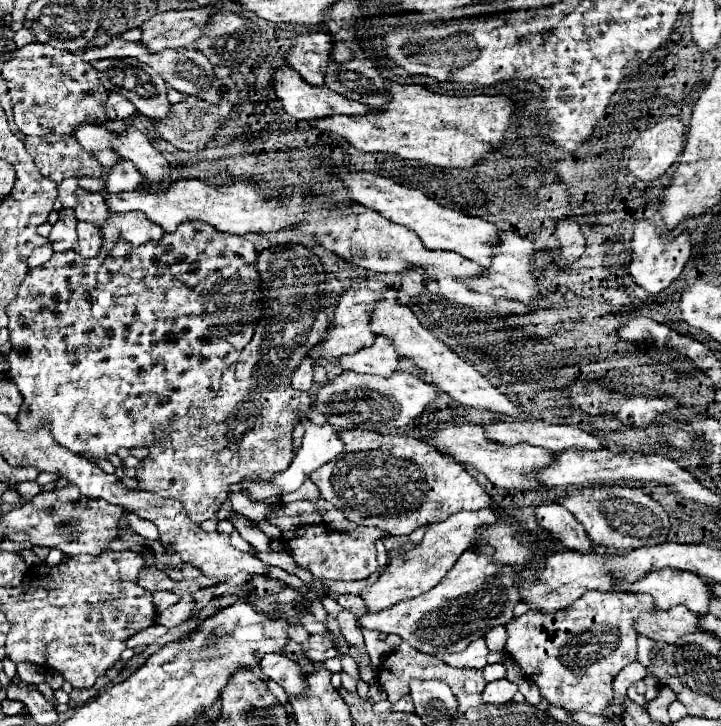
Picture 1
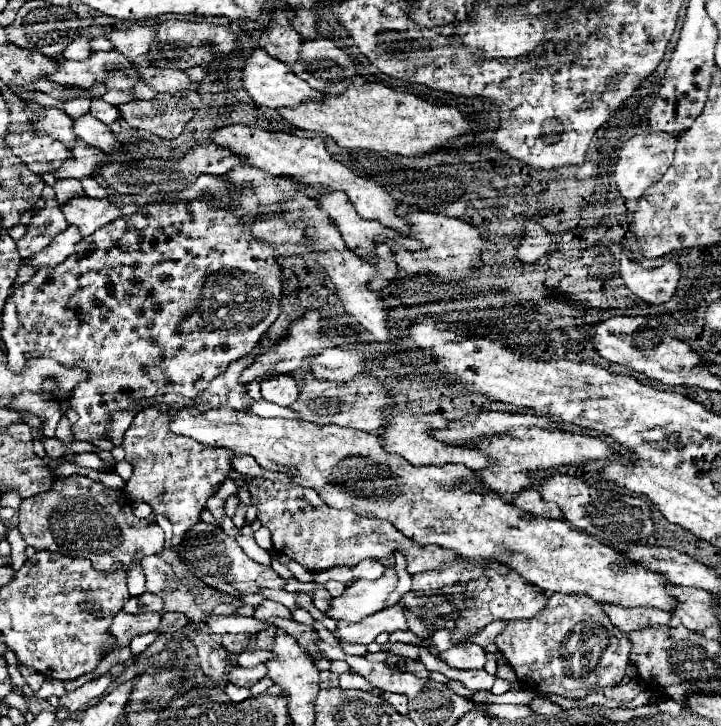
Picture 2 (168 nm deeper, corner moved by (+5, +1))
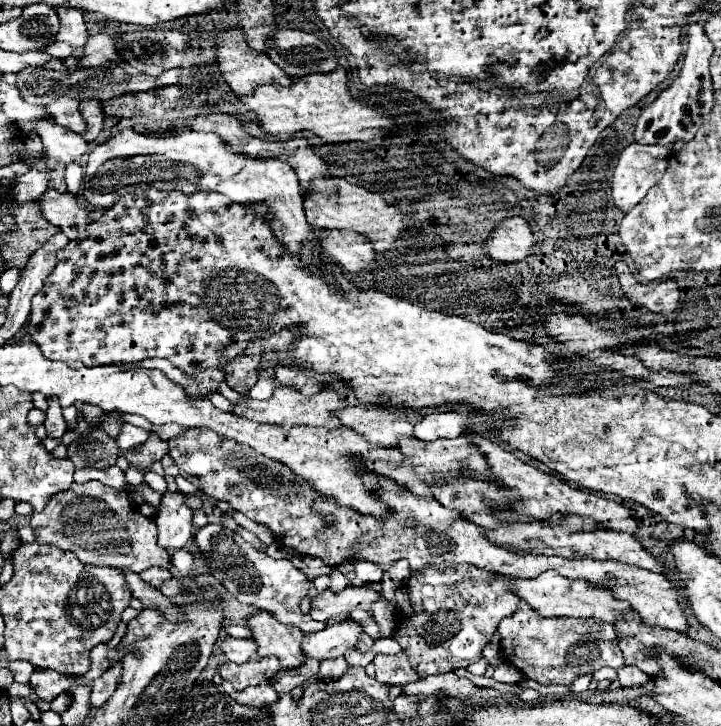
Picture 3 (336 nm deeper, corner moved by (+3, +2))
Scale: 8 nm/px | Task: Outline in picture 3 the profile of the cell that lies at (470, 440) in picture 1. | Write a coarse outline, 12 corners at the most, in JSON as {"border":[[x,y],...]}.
{"border":[[347,405],[333,413],[367,441],[395,447],[421,415]]}

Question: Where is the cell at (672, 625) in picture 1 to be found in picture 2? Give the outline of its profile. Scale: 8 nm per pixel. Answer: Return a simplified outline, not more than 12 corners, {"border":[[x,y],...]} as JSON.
{"border":[[601,604],[629,634],[671,622],[671,612]]}

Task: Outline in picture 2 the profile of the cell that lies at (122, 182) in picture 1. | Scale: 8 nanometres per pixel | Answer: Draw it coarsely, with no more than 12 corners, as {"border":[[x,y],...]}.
{"border":[[79,140],[75,160],[53,172],[57,178],[83,180],[99,172],[109,154]]}

